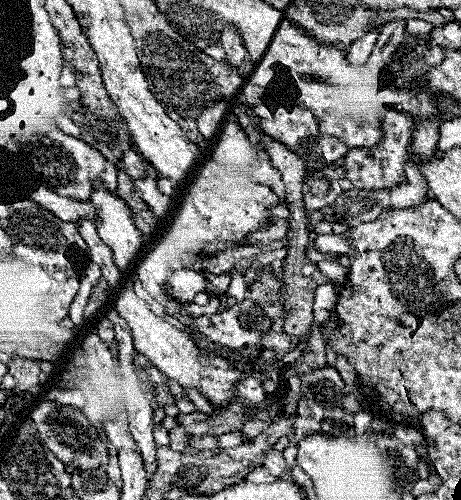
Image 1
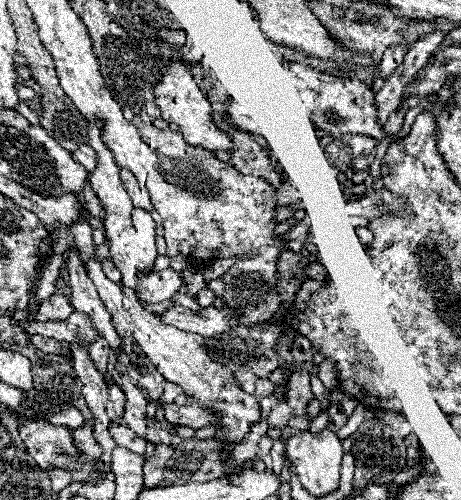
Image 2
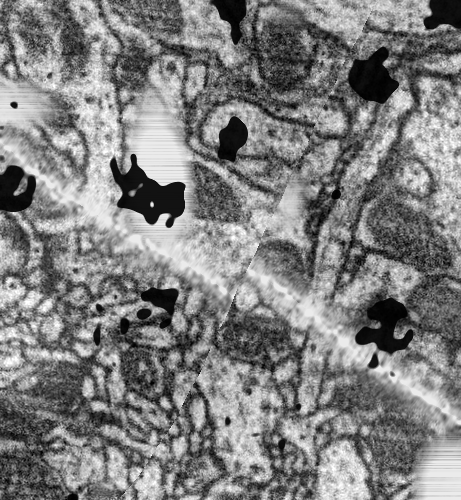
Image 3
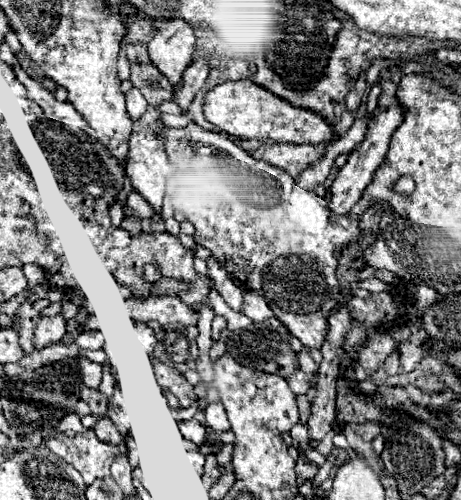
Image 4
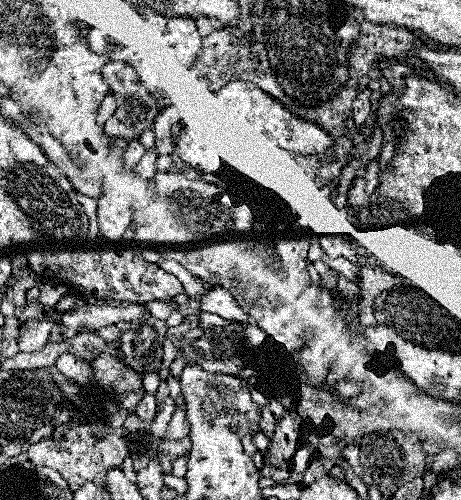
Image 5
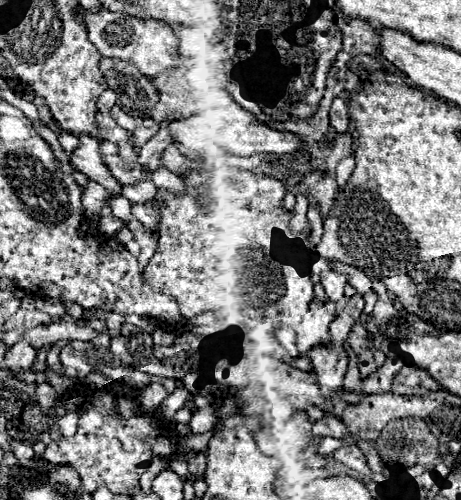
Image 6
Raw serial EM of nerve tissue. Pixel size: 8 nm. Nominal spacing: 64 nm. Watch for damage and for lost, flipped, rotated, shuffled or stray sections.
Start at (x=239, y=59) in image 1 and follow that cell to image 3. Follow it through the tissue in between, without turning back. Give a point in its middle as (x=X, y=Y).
(x=195, y=83)

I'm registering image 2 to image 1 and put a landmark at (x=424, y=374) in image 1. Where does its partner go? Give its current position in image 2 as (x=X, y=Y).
(x=447, y=373)

